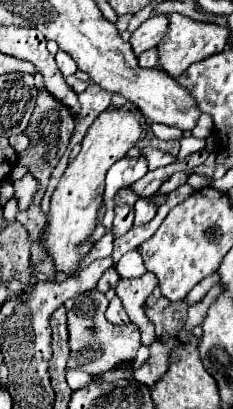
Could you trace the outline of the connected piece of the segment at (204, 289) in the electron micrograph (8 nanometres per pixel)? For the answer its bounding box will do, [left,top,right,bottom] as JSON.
[185,273,217,305]

